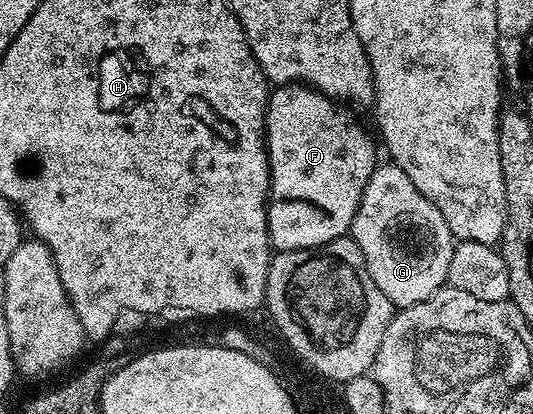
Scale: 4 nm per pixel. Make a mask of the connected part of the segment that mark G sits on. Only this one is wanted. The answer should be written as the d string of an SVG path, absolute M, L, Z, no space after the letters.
M393 165L374 168L368 185L364 185L348 235L358 242L360 253L364 253L376 289L395 308L416 305L447 286L448 265L452 265L456 246L454 234L448 229L448 221L440 217L440 209L412 185L404 169Z

